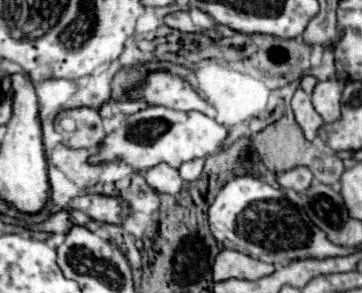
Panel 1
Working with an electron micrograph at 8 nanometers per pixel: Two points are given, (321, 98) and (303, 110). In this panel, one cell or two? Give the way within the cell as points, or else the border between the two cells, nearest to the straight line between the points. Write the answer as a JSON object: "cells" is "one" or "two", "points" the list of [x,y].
{"cells":"two","points":[[311,94],[312,104],[314,105],[316,112],[318,112],[318,114],[322,117],[322,120],[324,120],[325,123]]}

